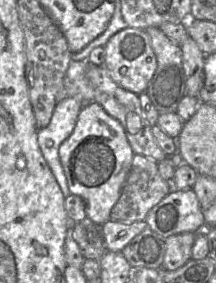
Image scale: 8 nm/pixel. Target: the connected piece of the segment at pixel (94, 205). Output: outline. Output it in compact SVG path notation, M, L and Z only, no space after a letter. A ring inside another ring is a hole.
M94 101L85 103L72 134L59 147L59 157L69 192L83 199L86 205L86 216L93 222L103 225L110 220L111 210L119 199L131 170L133 156L134 152L121 123L110 116L100 104Z

